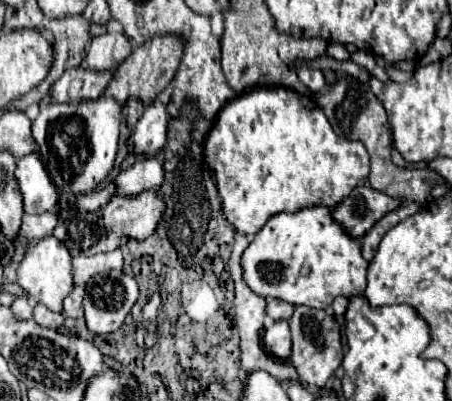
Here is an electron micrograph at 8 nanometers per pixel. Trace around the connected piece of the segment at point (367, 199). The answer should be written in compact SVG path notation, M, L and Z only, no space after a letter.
M357 186L345 200L331 208L331 218L335 218L351 238L363 238L379 218L399 206L399 200L393 200L371 186Z

